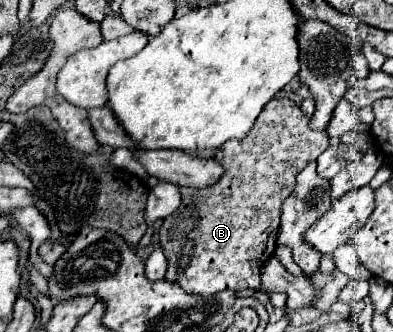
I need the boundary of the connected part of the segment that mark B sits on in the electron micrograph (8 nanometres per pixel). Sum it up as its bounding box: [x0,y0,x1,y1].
[159,98,329,298]

